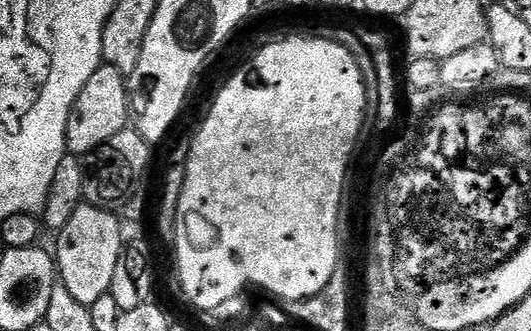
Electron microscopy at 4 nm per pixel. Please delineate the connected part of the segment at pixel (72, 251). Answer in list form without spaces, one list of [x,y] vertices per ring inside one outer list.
[[[84,204],[73,212],[69,224],[58,231],[53,249],[53,257],[57,263],[57,278],[65,288],[69,288],[69,296],[90,308],[101,300],[101,296],[111,293],[113,272],[117,272],[117,260],[125,245],[124,227],[120,219],[110,210],[102,210],[99,206]]]

